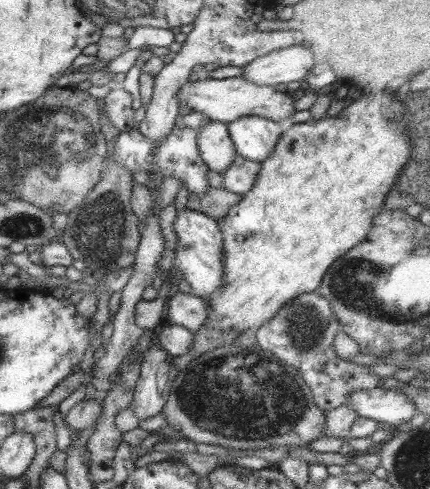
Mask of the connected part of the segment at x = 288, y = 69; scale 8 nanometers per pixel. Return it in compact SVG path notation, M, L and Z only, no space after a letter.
M301 44L277 49L256 57L242 66L241 77L250 83L275 86L278 83L301 82L306 79L307 71L314 66L314 59Z

